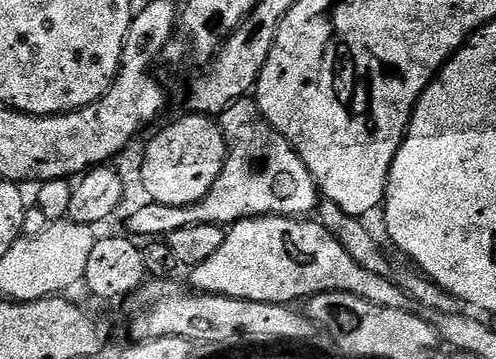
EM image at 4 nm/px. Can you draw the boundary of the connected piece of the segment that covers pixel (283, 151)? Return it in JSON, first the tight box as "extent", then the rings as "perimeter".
{"extent":[125,98,320,237],"perimeter":[[[253,98],[238,99],[228,105],[220,117],[220,126],[228,154],[220,177],[216,177],[212,189],[208,189],[203,199],[192,207],[169,207],[153,201],[143,202],[143,207],[136,208],[126,223],[125,230],[131,236],[165,237],[188,225],[233,225],[242,219],[261,215],[301,218],[317,210],[320,192],[309,169],[294,152],[293,145],[262,116],[262,110]]]}

